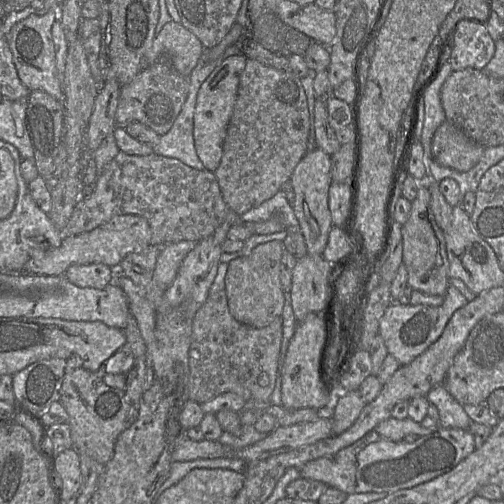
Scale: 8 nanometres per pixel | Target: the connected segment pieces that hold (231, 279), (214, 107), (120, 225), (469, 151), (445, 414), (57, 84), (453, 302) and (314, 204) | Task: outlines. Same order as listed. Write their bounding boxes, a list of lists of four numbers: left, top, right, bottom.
[[225,241,285,328],[193,54,247,172],[23,215,151,275],[431,121,484,172],[426,384,472,428],[7,5,63,103],[379,285,468,365],[290,148,333,256]]

